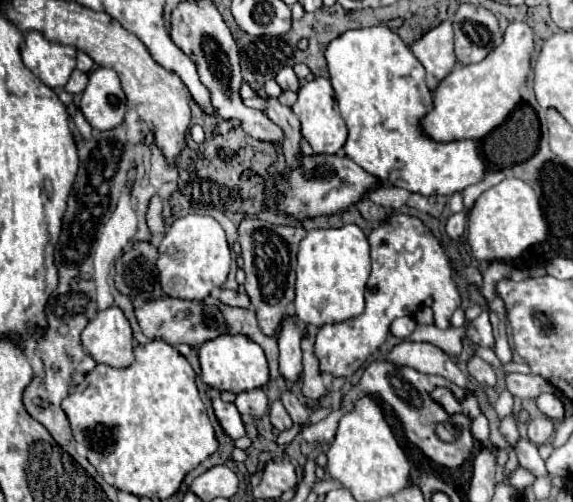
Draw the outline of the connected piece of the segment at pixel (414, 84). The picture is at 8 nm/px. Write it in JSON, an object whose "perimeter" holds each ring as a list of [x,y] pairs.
{"perimeter":[[[386,25],[348,29],[326,47],[330,83],[348,127],[344,151],[366,173],[420,195],[452,195],[482,181],[486,165],[474,141],[436,143],[422,135],[420,119],[432,107],[422,63]]]}

